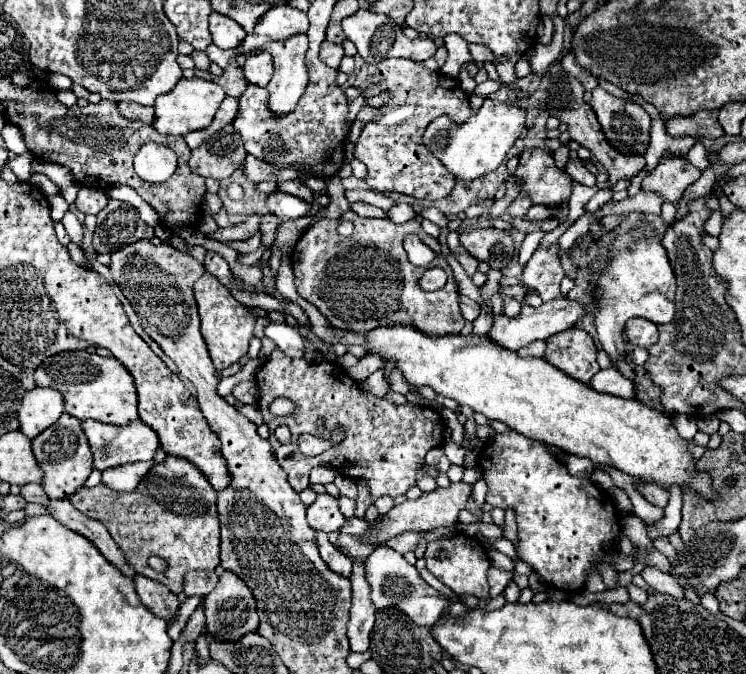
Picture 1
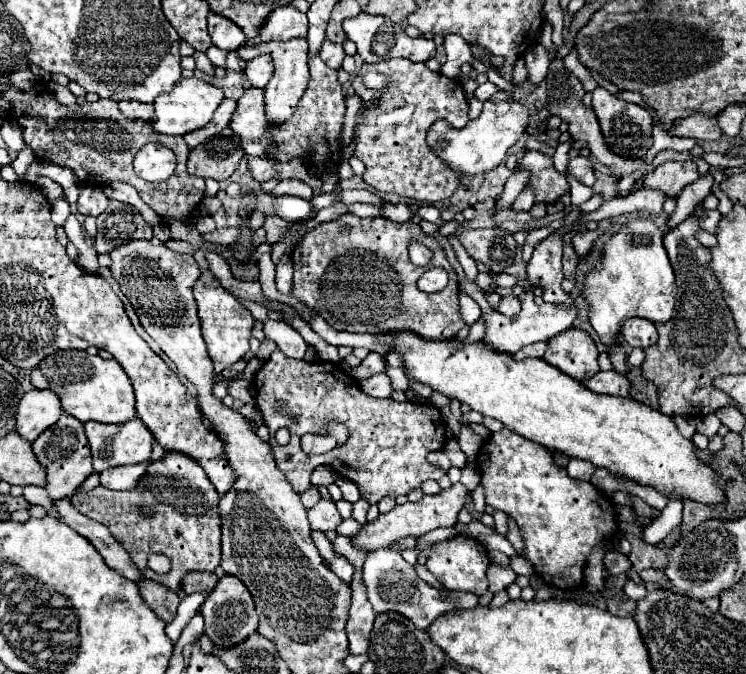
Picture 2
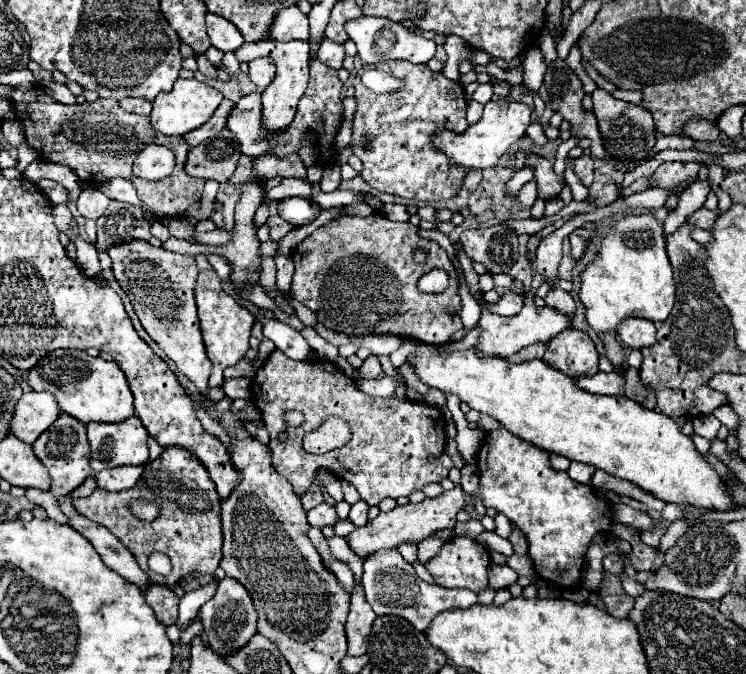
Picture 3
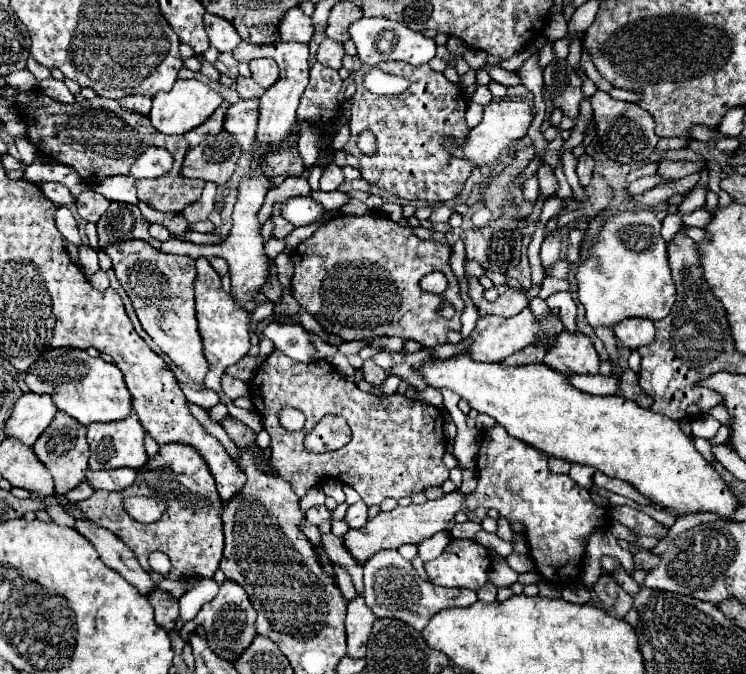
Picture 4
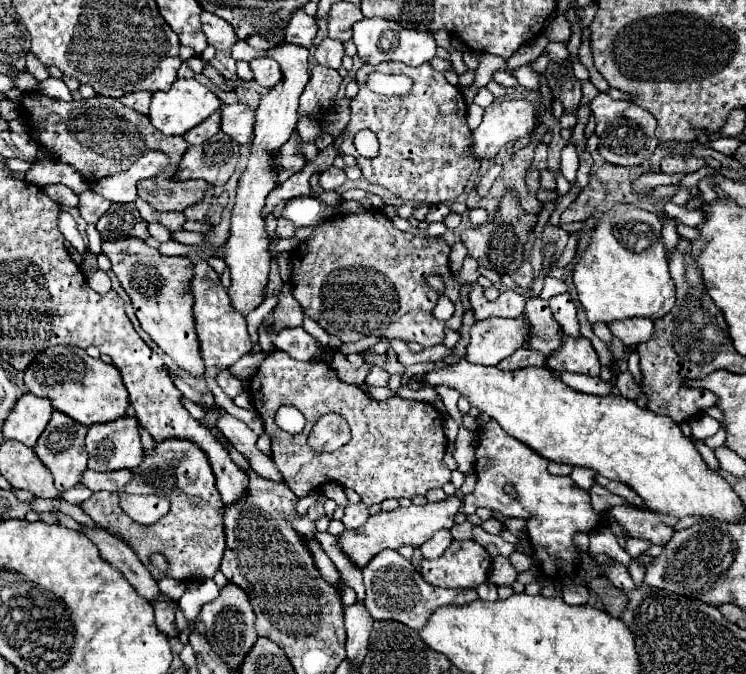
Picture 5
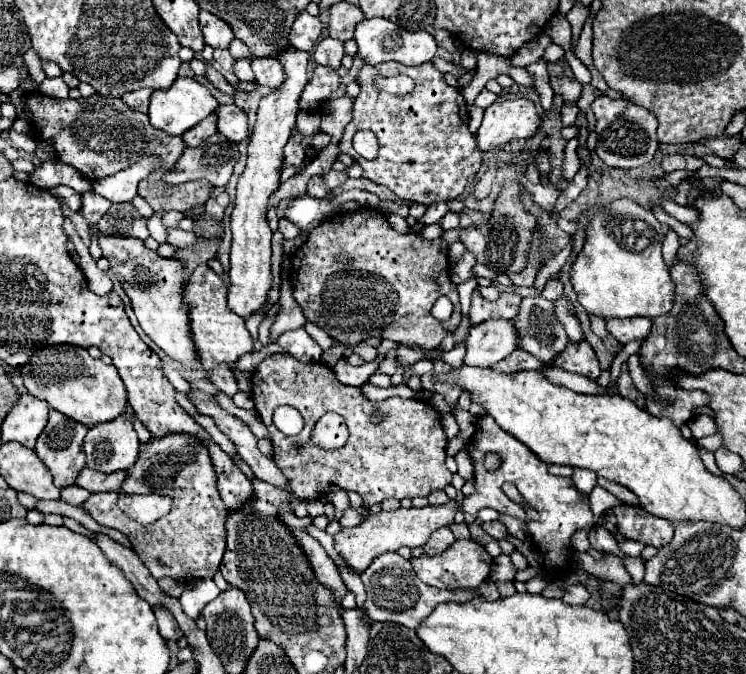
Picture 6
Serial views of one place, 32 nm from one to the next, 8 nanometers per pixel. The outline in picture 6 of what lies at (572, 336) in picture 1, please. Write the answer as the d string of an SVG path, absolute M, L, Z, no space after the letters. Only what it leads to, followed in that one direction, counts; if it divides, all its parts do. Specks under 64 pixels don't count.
M586 340L578 342L578 344L570 342L570 346L564 350L564 356L560 356L560 360L556 360L556 364L552 364L552 366L586 376L588 380L598 380L598 376L600 376L598 358Z

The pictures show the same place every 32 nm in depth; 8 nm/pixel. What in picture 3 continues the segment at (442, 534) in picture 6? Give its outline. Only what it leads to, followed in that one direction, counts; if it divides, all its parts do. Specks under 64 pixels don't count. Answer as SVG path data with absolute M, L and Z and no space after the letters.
M436 537L426 538L418 543L418 560L422 564L426 564L432 557L437 555L444 543L445 540Z

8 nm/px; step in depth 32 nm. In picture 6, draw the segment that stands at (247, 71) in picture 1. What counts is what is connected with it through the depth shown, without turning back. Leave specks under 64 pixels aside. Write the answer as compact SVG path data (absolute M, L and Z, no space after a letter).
M254 58L252 62L252 70L256 74L256 82L260 86L268 86L272 90L280 88L286 80L286 74L284 74L284 68L278 60L260 60L260 58Z

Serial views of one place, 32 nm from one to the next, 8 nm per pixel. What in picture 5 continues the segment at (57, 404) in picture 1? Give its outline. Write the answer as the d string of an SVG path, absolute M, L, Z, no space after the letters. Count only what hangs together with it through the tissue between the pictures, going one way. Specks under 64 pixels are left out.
M24 394L4 422L4 440L18 440L24 446L34 448L38 436L44 432L48 424L52 410L54 408L52 404L48 404L48 400Z

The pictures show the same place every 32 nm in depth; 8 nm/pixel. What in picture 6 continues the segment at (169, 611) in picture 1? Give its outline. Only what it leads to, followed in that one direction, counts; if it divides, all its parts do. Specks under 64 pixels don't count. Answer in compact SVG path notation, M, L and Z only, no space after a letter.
M158 608L156 610L156 620L158 620L158 628L160 628L160 634L164 640L180 640L184 634L182 630L178 628L176 620L172 620L172 614L164 608Z

